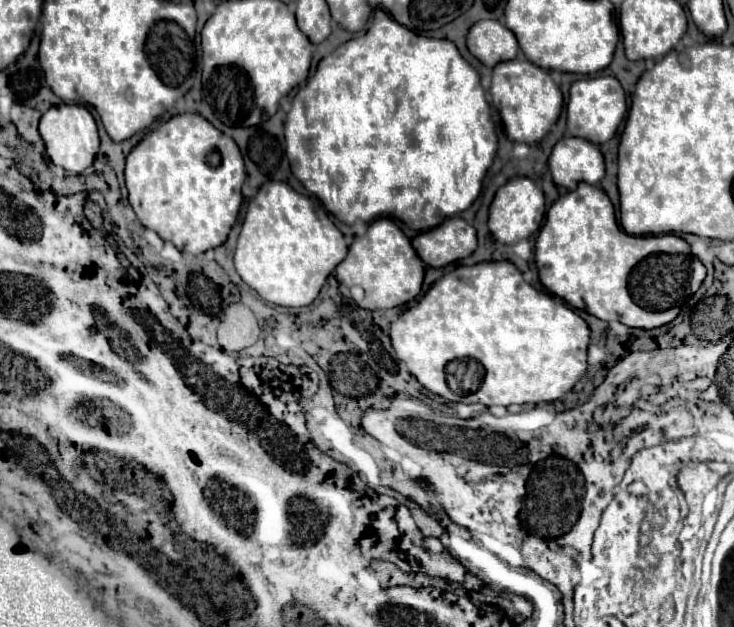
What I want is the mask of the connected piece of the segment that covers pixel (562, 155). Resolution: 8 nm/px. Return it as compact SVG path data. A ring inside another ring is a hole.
M574 136L556 142L556 156L552 150L548 166L554 182L568 190L574 190L578 182L598 184L604 176L604 158L598 146Z

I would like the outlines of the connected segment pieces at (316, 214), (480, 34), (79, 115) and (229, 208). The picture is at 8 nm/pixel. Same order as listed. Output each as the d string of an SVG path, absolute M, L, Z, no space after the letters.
M266 182L248 202L234 254L240 278L254 288L263 304L308 306L320 294L330 272L346 258L342 232L322 206L286 182Z
M480 20L468 32L468 50L486 66L512 60L518 54L518 40L498 20Z
M58 104L52 106L42 118L40 118L40 136L46 142L46 154L52 160L52 164L62 166L68 172L80 174L88 166L92 166L96 152L100 148L100 138L98 138L98 128L96 120L90 114L90 110L82 104Z
M178 114L156 130L146 134L126 158L126 188L128 200L138 220L152 228L162 240L172 242L178 250L202 254L226 242L230 228L238 218L243 202L242 185L246 178L242 154L236 142L214 128L200 114Z

